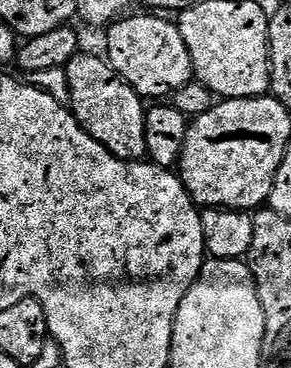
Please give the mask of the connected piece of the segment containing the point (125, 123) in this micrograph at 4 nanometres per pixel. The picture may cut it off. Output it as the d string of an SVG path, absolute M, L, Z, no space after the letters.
M79 52L64 69L70 89L68 105L84 132L121 162L143 161L147 157L144 99L111 68L105 57Z

